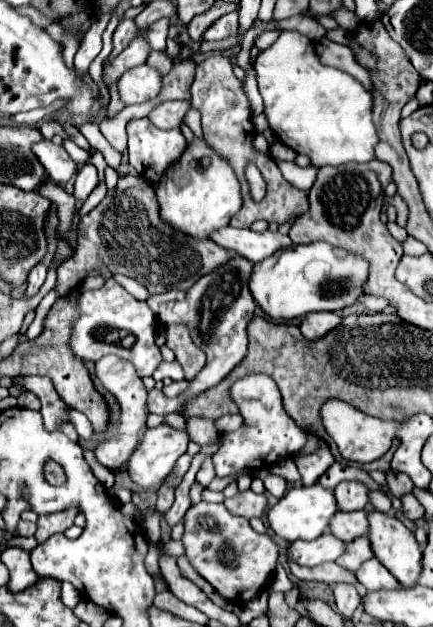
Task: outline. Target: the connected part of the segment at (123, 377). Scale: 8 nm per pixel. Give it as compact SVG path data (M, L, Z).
M108 355L108 357L98 359L98 361L96 361L96 375L98 375L98 379L104 383L104 387L106 387L112 395L116 395L116 399L120 401L120 407L122 407L120 435L110 437L110 439L98 443L98 447L96 447L96 451L94 451L94 453L96 453L96 459L98 459L104 467L116 471L116 469L120 469L120 467L130 459L130 455L134 453L134 449L136 449L138 443L140 443L140 431L146 427L146 399L148 399L148 395L146 395L146 387L144 387L144 383L142 383L142 379L138 377L134 365L132 365L130 361L126 361L126 359L118 359L116 355Z

